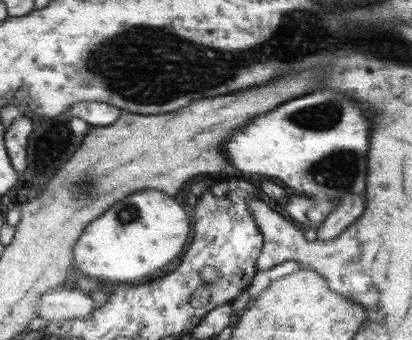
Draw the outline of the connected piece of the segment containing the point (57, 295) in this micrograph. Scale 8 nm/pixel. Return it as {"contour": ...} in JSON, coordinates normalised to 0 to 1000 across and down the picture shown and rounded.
{"contour":[[[160,841],[124,853],[97,885],[97,935],[117,947],[214,938],[238,909],[238,888],[192,850]]]}

